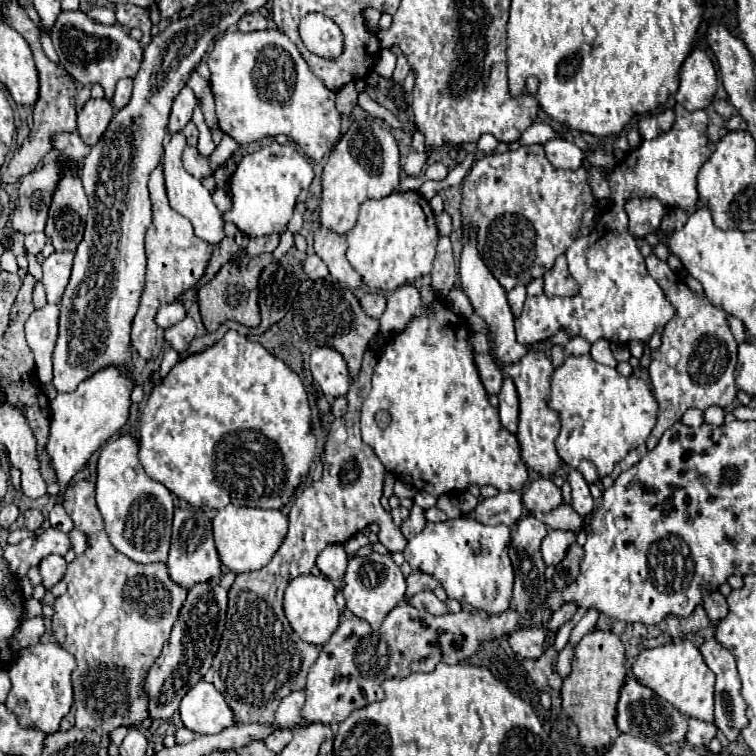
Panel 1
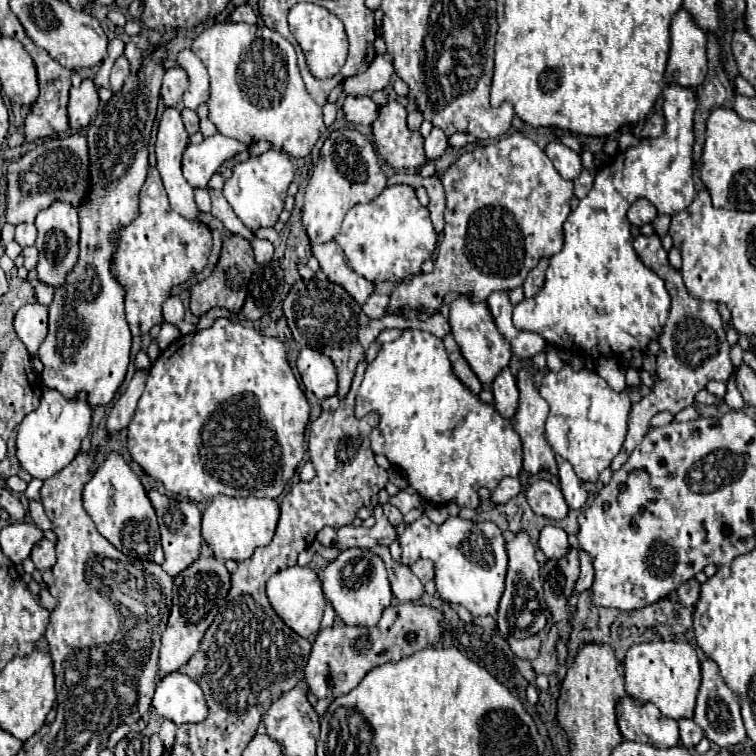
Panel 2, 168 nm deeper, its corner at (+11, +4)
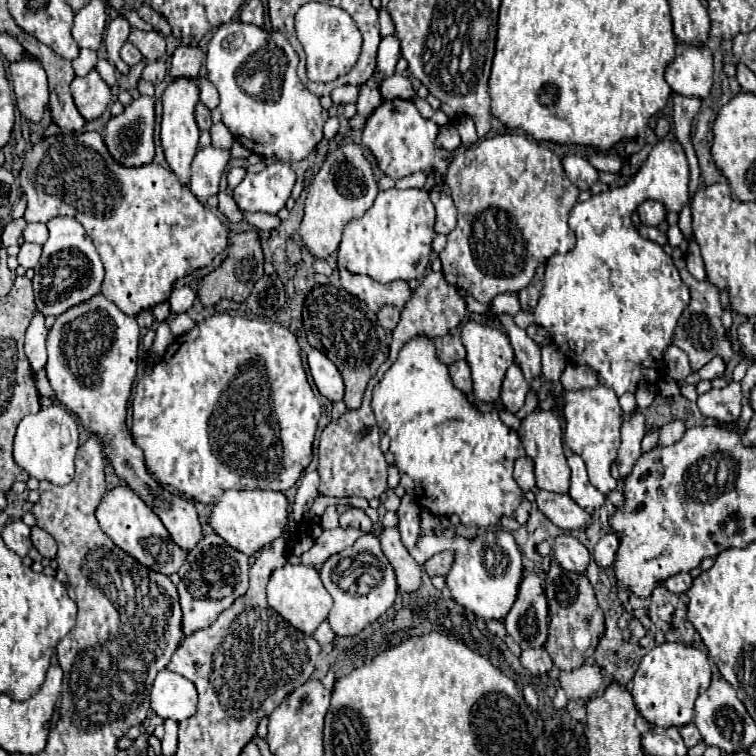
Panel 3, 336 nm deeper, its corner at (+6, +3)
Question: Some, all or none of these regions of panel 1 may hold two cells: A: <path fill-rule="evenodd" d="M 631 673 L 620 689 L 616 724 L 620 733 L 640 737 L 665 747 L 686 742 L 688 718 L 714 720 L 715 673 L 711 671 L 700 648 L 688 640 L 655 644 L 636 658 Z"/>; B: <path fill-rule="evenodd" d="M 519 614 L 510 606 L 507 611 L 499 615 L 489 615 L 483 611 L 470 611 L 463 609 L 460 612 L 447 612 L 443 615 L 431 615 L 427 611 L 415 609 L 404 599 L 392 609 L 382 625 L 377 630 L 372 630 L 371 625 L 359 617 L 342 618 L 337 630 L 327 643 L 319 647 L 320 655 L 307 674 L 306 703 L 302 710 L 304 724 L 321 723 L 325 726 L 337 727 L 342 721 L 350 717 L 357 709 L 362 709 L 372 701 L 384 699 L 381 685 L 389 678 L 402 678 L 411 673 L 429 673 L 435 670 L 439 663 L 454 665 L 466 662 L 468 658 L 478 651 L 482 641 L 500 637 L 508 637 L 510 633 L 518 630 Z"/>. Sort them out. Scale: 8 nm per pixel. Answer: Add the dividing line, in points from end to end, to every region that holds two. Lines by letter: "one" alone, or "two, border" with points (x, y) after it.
A: two, border (630, 674), (659, 696), (688, 717)
B: one

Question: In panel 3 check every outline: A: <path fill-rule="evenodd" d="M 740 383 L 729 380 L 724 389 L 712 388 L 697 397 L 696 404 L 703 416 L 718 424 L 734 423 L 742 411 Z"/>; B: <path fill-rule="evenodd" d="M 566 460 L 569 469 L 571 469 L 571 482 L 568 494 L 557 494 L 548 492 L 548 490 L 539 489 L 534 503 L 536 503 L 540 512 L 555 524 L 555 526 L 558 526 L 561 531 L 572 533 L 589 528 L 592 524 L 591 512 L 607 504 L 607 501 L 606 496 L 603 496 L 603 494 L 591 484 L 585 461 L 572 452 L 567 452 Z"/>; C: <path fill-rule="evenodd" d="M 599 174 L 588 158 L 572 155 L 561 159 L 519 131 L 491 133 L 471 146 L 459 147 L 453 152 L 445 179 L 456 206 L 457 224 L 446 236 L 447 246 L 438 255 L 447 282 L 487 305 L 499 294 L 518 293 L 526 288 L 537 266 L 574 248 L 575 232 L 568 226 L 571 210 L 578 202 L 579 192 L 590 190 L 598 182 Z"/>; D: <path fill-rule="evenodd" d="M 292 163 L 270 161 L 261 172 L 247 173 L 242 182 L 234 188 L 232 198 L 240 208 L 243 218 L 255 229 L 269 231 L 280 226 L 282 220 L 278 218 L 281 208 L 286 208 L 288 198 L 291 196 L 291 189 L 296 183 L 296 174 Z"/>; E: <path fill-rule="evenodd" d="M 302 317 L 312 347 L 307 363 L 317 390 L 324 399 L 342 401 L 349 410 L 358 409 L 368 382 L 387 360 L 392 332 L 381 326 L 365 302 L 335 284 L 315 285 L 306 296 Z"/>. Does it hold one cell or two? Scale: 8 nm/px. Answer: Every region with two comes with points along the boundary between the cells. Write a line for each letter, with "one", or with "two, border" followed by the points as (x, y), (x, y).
A: one
B: two, border (568, 492), (585, 510), (590, 512)
C: two, border (562, 159), (561, 165), (564, 172), (579, 191)
D: two, border (240, 209), (251, 212), (266, 211), (277, 215)
E: two, border (312, 348), (318, 349), (340, 373), (343, 383), (342, 401)

